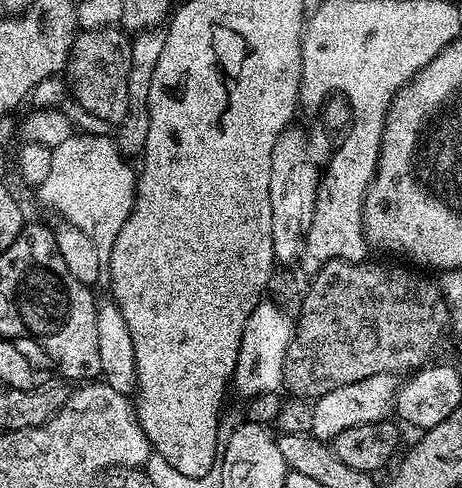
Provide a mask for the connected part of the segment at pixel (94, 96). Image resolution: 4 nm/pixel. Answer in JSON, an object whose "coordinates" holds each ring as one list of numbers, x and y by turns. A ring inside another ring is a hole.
{"coordinates":[[118,27,100,32,80,31,71,47,65,69,70,91,75,91,74,103,91,115,92,121,118,126,129,111,129,70,131,69,132,37]]}

